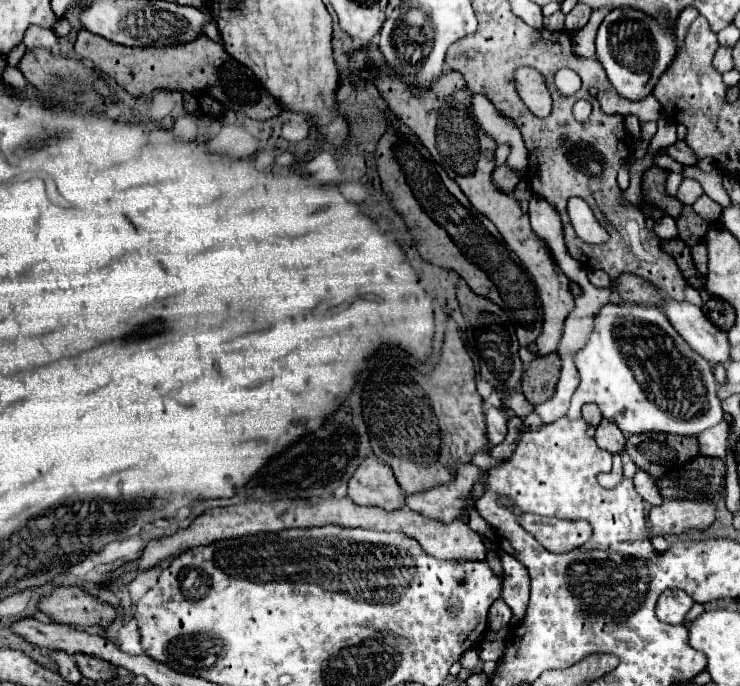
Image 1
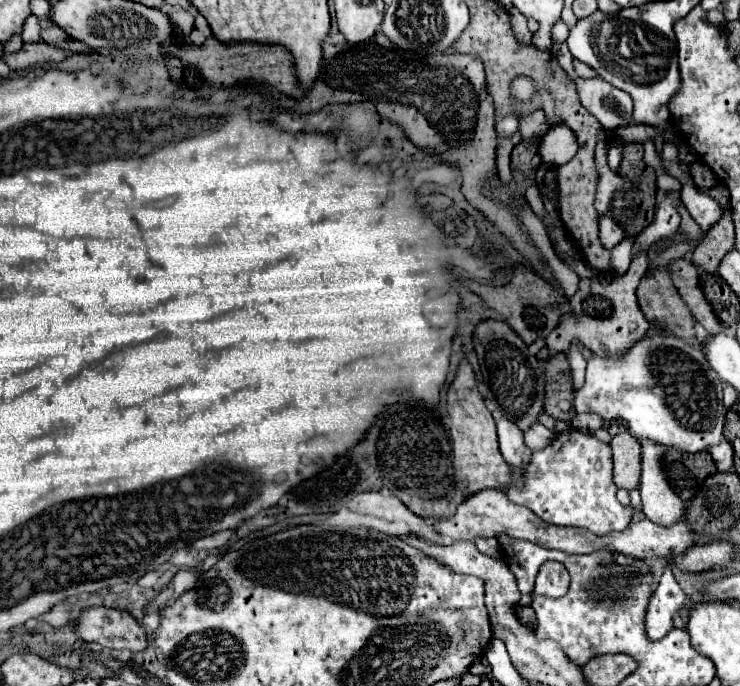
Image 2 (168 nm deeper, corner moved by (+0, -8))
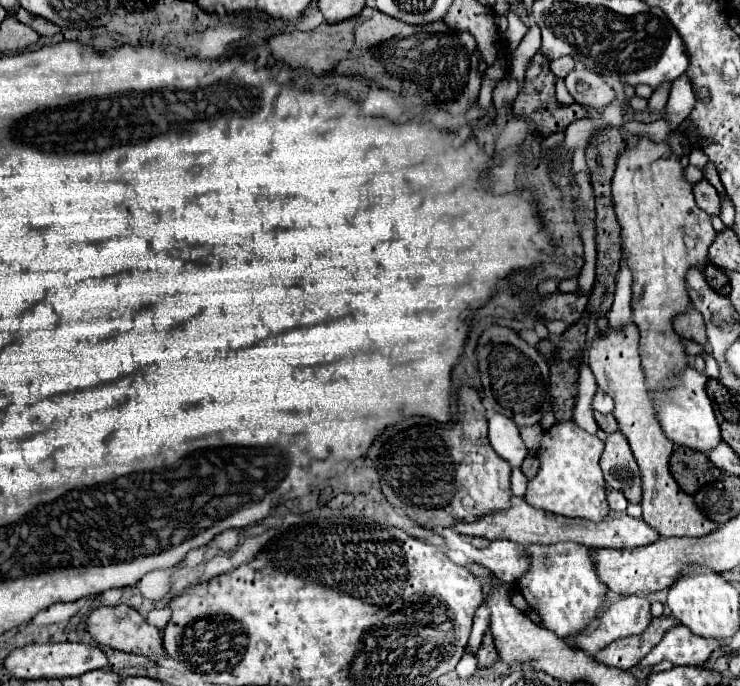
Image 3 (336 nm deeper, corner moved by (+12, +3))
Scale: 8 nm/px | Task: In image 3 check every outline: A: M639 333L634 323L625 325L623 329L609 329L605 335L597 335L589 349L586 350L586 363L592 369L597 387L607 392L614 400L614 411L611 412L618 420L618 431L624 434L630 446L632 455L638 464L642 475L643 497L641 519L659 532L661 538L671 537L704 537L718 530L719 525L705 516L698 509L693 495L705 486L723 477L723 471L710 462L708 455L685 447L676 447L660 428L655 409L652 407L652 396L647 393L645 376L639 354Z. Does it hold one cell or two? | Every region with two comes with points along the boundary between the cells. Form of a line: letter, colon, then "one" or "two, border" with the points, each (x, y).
A: two, border (676, 448), (672, 451), (668, 460), (671, 476), (682, 490), (692, 495)

